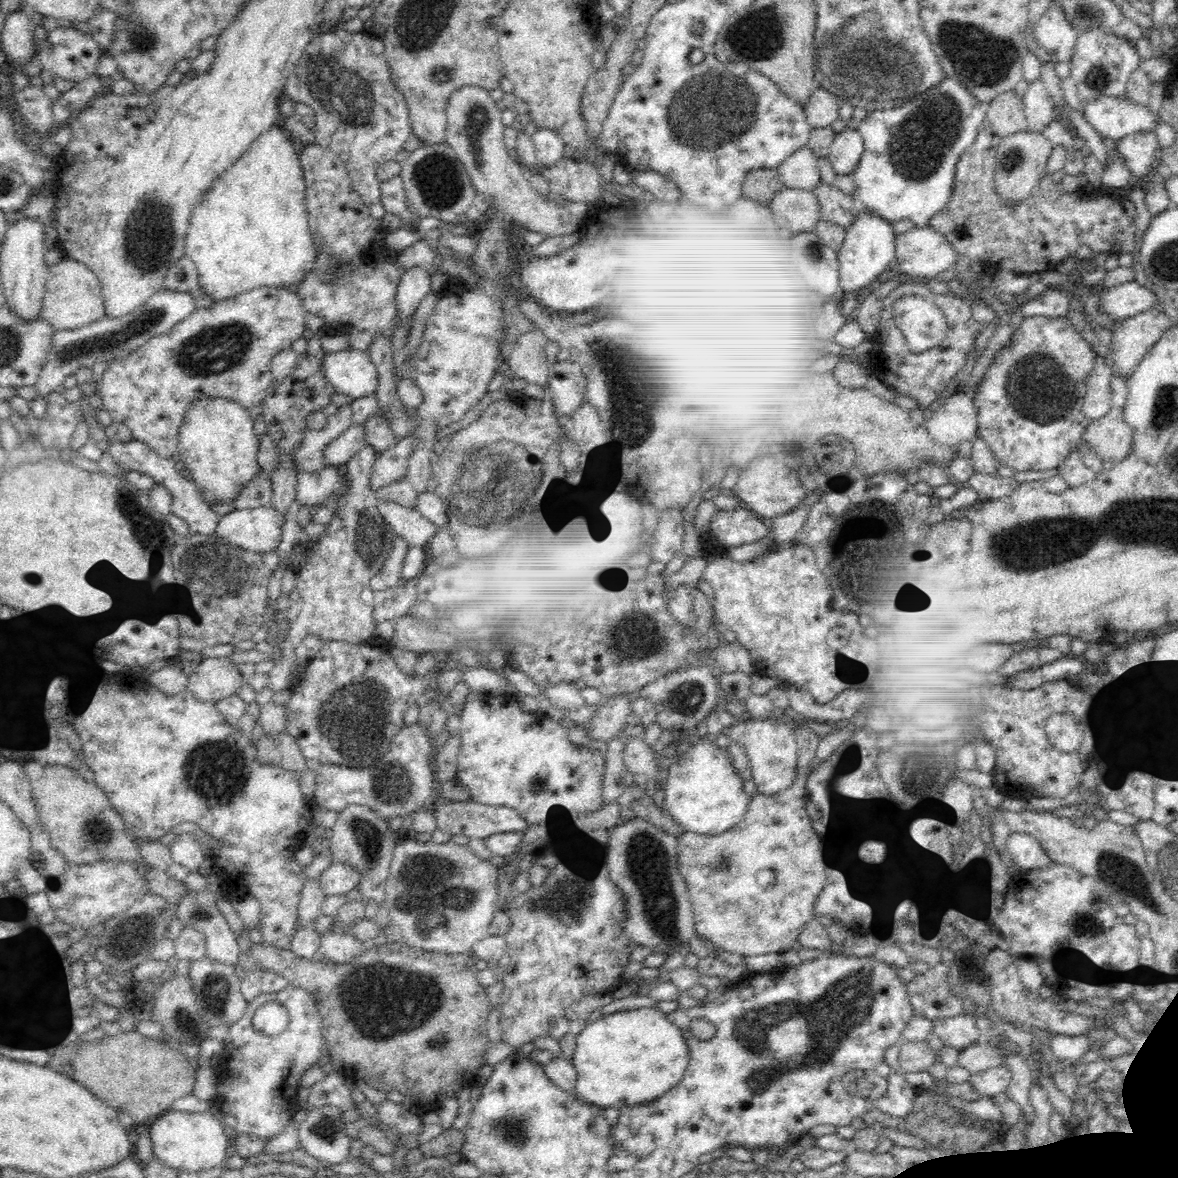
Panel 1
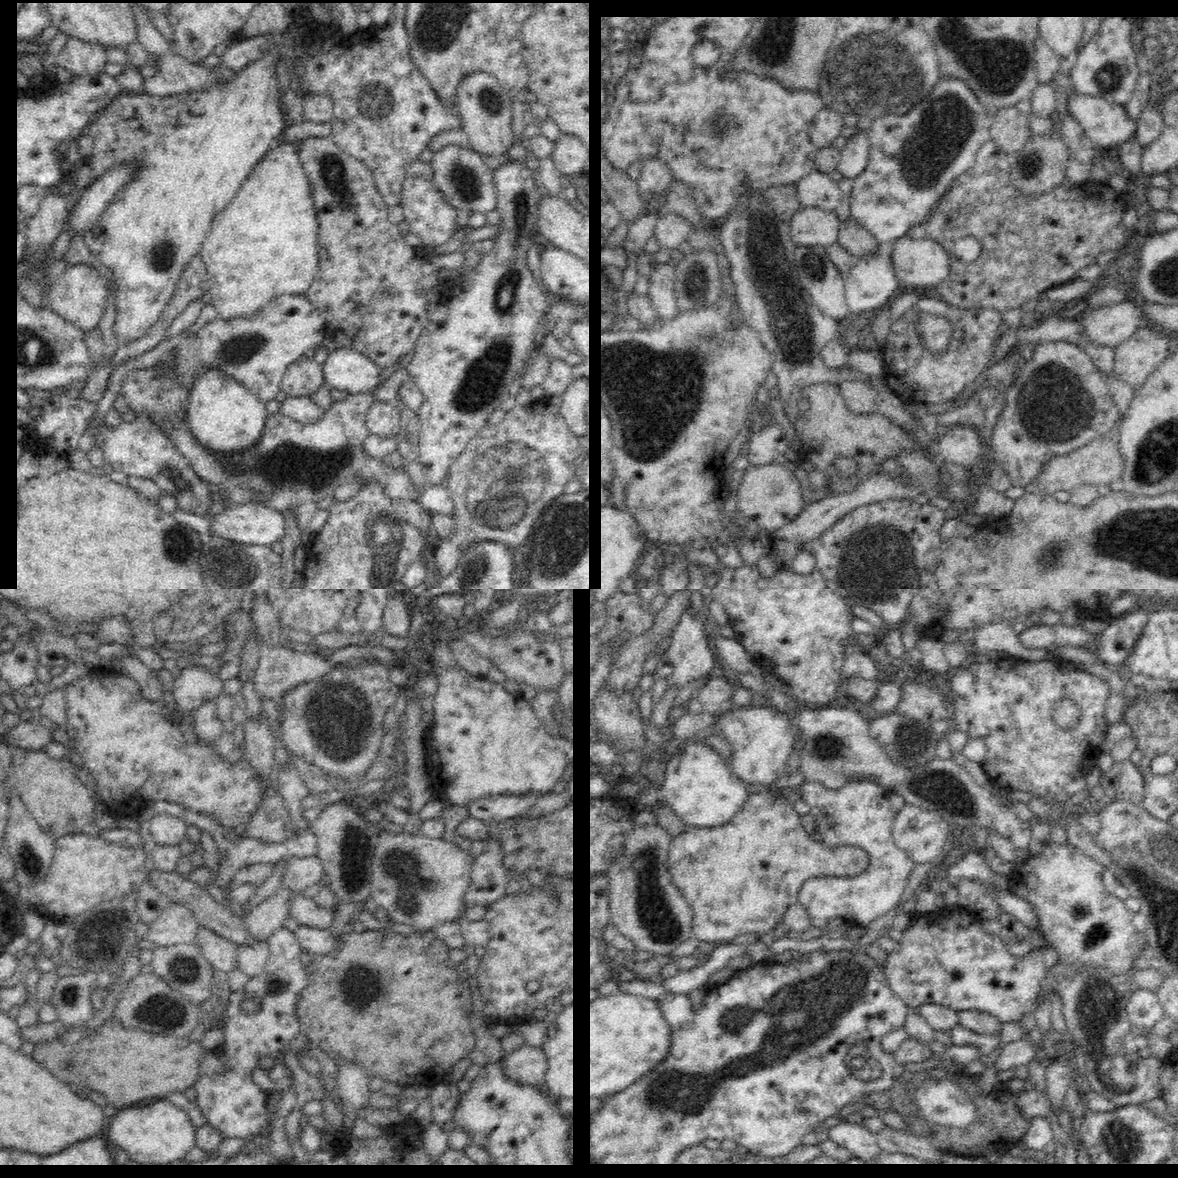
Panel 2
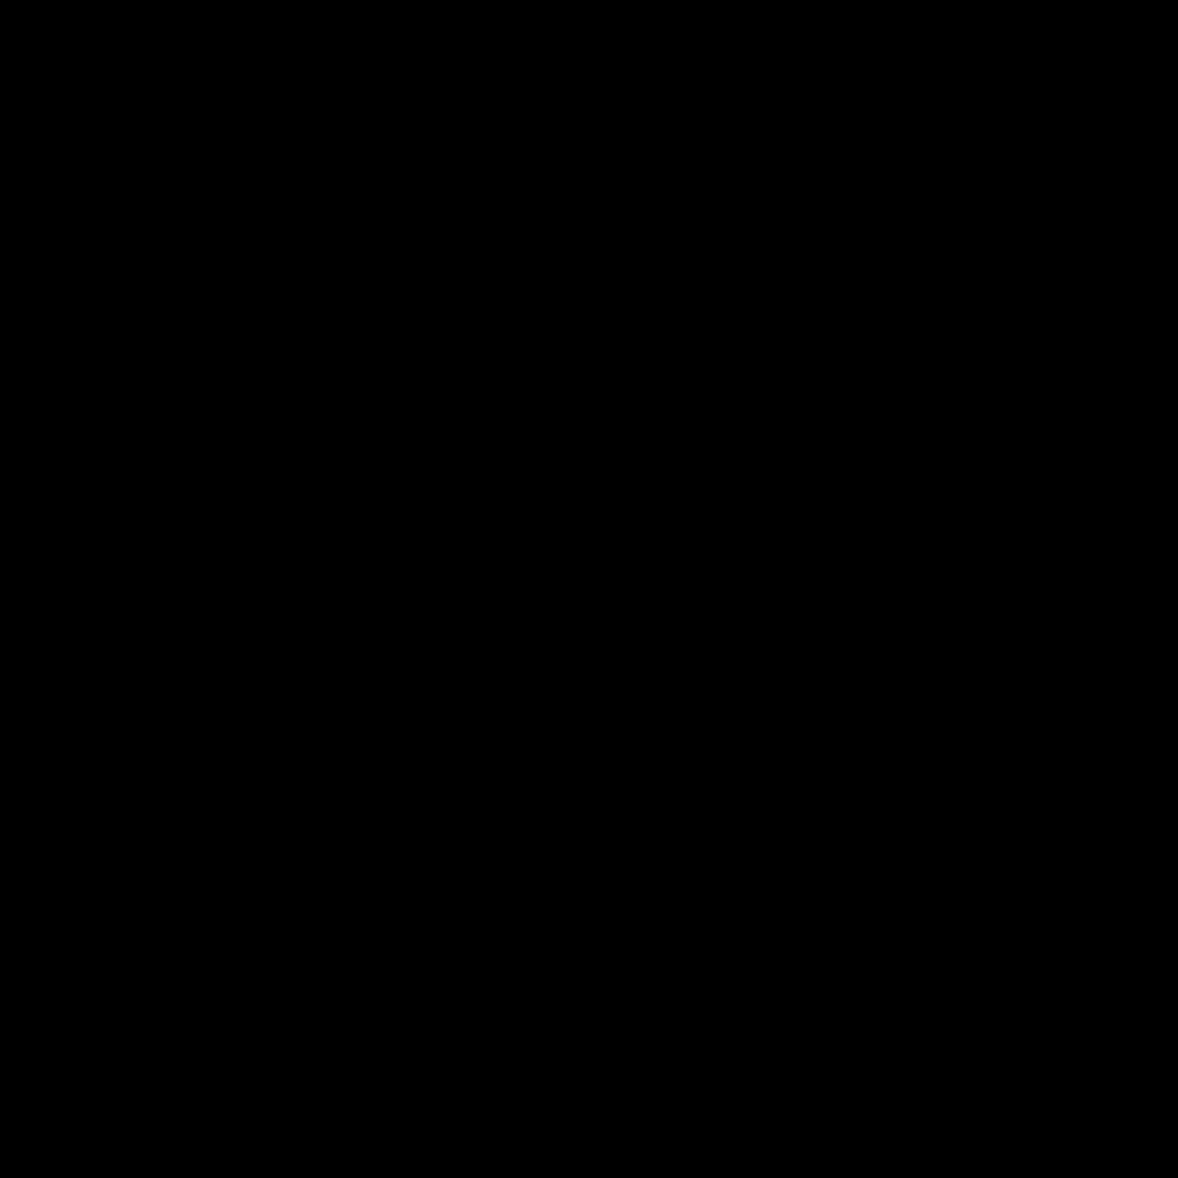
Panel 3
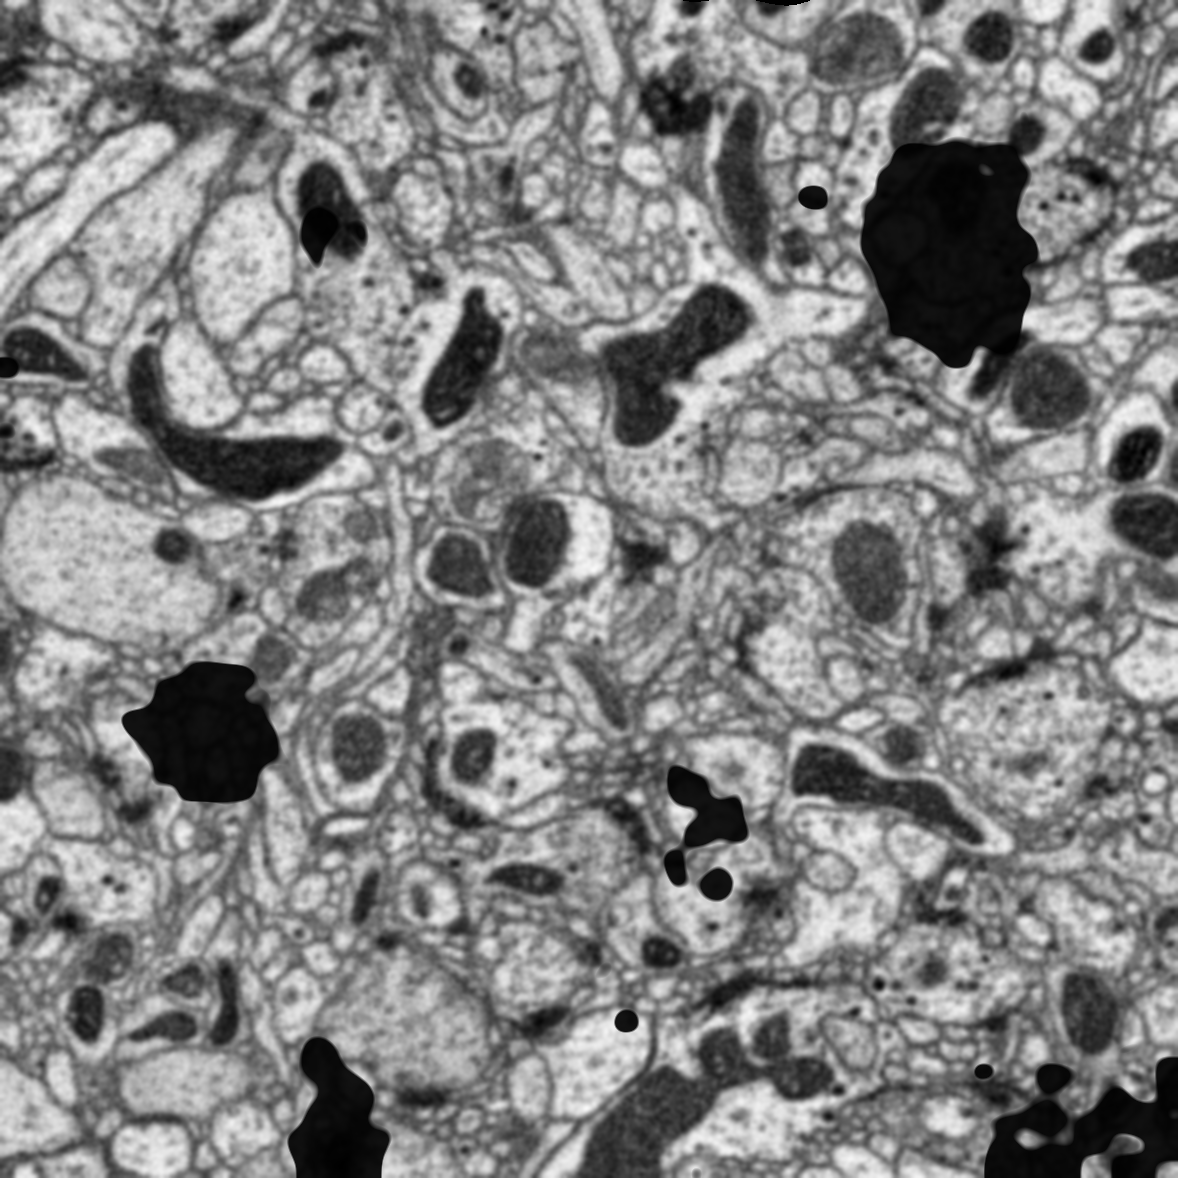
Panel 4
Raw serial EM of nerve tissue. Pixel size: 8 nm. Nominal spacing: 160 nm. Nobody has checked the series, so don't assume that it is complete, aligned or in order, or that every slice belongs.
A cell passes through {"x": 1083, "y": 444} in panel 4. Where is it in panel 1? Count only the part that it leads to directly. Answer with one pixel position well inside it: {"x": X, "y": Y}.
{"x": 1110, "y": 438}

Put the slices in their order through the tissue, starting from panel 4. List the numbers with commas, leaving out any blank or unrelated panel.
4, 2, 1

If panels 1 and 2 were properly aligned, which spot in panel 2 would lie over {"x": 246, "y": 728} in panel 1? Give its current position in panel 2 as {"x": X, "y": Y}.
{"x": 229, "y": 714}

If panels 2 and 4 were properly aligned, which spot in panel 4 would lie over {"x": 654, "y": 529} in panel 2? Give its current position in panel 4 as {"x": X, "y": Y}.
{"x": 643, "y": 513}

